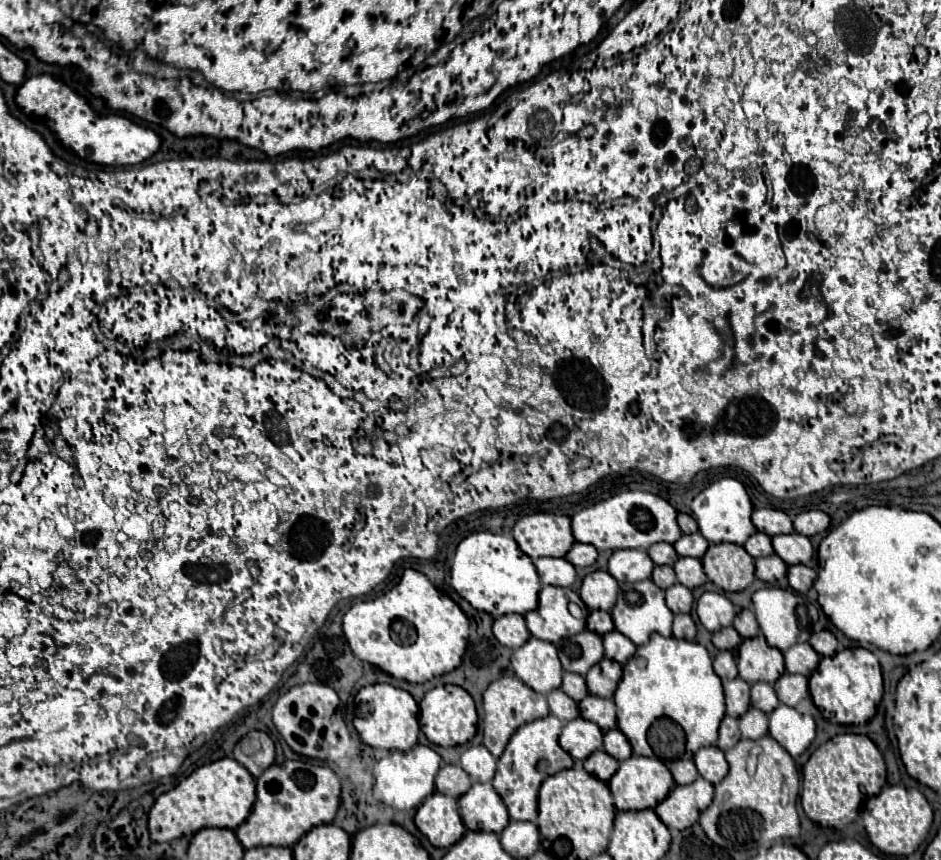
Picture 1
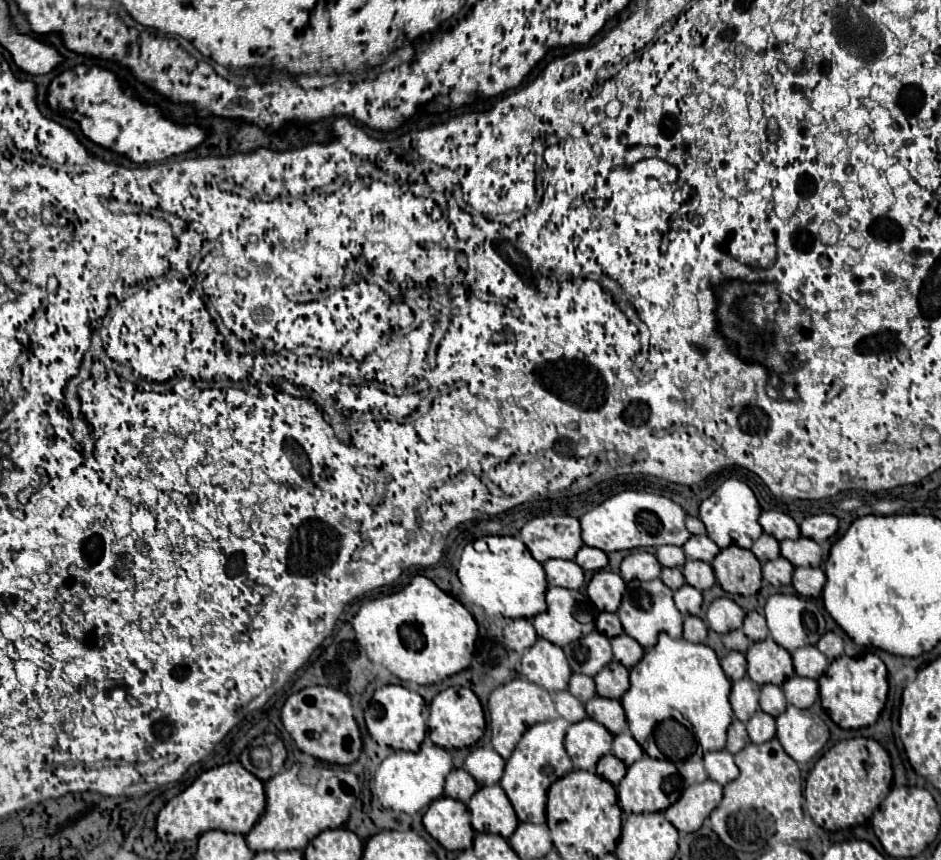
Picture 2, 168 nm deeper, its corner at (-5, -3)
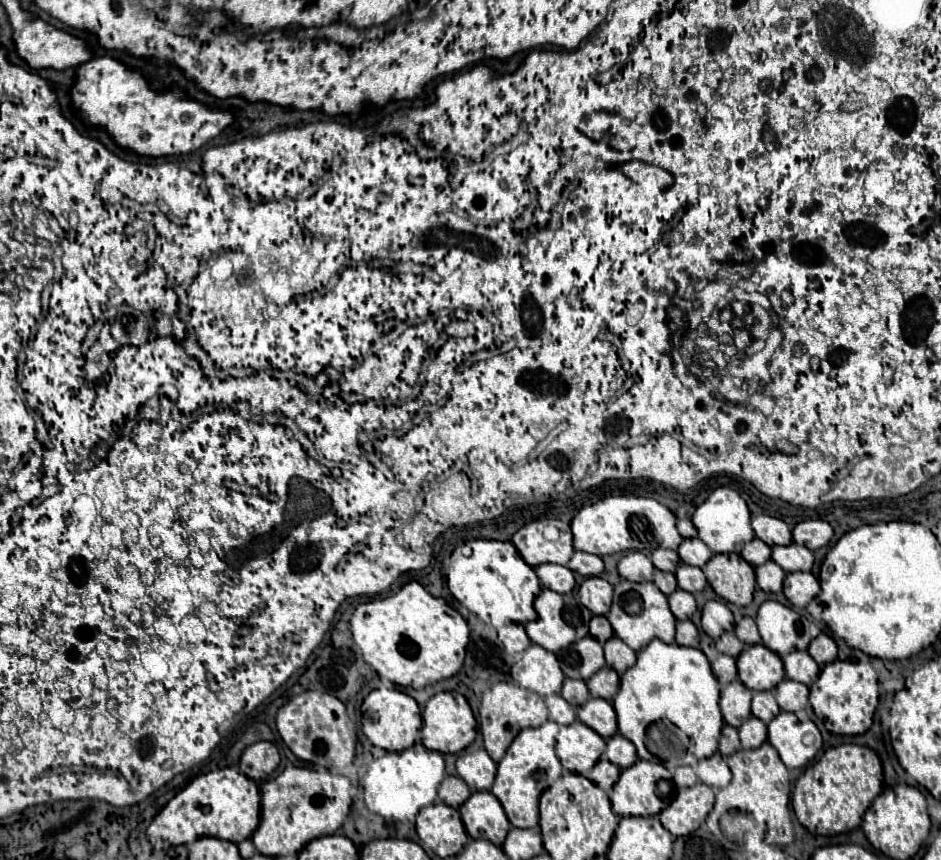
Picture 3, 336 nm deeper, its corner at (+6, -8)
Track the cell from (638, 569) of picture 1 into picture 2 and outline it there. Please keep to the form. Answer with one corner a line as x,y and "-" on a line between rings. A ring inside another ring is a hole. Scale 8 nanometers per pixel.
634,551
628,557
624,557
620,565
620,573
626,581
638,579
638,581
652,581
658,579
662,573
662,565
650,551

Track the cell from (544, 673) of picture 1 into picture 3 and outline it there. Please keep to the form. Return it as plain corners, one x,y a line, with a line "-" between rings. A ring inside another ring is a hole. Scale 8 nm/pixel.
531,644
523,652
523,658
513,664
511,676
519,686
539,696
559,694
561,682
565,680
557,656
537,644

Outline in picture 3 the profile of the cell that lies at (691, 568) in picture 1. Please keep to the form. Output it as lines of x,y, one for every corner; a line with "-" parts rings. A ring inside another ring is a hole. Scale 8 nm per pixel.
679,564
675,576
677,576
679,588
683,588
683,590
687,590
691,594
697,594
697,592
701,592
707,586
707,578
705,578
703,570
697,568
697,566

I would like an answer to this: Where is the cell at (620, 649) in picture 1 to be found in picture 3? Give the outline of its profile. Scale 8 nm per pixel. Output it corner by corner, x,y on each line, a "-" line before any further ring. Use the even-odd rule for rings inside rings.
617,636
609,638
609,640
603,644
603,648
605,648
605,660
607,660
607,666
609,666
609,668
613,668
613,670
617,670
617,672
621,674
621,672
625,672
629,666
633,666
633,662
635,662
635,652
633,652
621,638
617,638

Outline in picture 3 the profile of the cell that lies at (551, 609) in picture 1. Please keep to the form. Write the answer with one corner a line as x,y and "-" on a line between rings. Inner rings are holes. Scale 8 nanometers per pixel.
543,590
535,600
537,620
525,624
525,632
529,634
533,644
539,644
541,648
549,652
559,652
561,648
573,644
577,638
587,636
585,634
585,622
583,632
577,630
577,624
567,622
567,608
577,610
581,604
577,604
577,596
563,596
553,590

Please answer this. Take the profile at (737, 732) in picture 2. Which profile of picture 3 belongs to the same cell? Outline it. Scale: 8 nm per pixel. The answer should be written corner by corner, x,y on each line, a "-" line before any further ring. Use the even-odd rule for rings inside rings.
723,726
721,730
721,740
719,740
719,754
721,756
729,756
733,752
737,752
741,748
741,742
739,742
739,736
737,736
737,728
733,726

